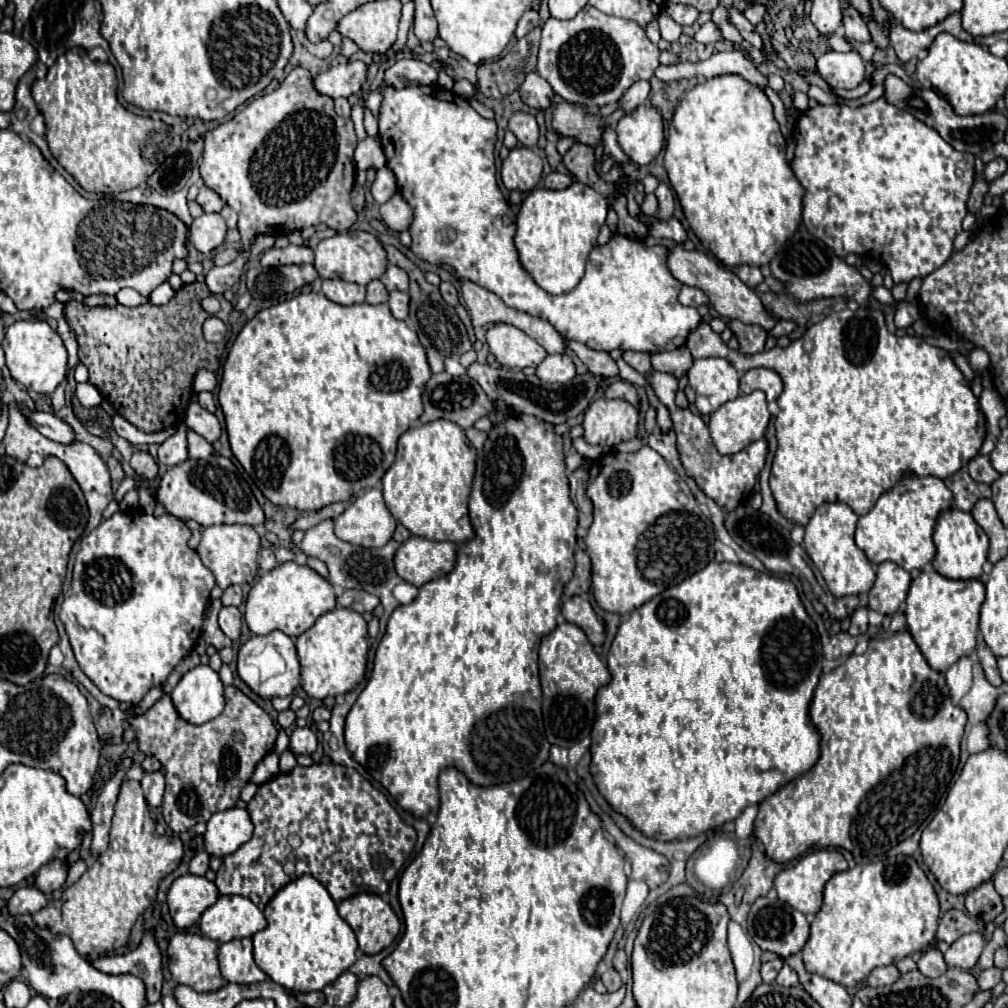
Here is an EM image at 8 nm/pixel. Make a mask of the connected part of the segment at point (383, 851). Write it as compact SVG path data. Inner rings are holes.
M312 764L308 768L296 766L292 772L276 774L274 778L258 786L256 796L248 802L248 812L254 822L254 834L234 854L228 854L222 860L214 882L220 894L246 896L260 910L282 886L302 874L314 876L336 902L360 894L362 890L372 894L384 894L388 892L388 884L396 878L416 844L414 828L402 822L396 810L388 804L386 796L376 790L366 778L362 778L356 770L338 764ZM292 834L300 838L298 848L288 842Z

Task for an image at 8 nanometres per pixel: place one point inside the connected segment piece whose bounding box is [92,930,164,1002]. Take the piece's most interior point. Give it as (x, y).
(145, 962)

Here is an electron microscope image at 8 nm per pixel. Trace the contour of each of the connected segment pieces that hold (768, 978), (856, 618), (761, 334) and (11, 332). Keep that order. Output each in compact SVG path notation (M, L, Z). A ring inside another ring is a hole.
M776 958L776 960L772 960L772 962L764 962L764 964L762 964L762 970L760 970L764 984L772 984L772 982L776 980L776 976L778 976L778 972L780 972L782 966L784 966L782 958Z
M858 608L850 620L850 628L848 634L850 636L858 636L864 634L868 630L868 610L866 608Z
M730 320L728 324L734 332L734 336L740 342L740 352L744 354L756 354L764 350L764 342L766 342L766 330L760 326L750 326L750 324L742 324L738 320Z
M22 320L14 322L6 330L6 338L2 340L2 348L6 354L6 366L12 378L24 384L28 390L38 394L52 394L56 386L66 378L66 346L56 330L48 326L44 320Z

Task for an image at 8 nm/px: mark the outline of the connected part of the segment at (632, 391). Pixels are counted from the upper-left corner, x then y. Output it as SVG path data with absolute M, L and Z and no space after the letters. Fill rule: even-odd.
M620 378L610 382L610 386L606 388L606 398L620 398L620 400L630 402L634 408L640 408L640 396L636 388L630 382L620 380Z

